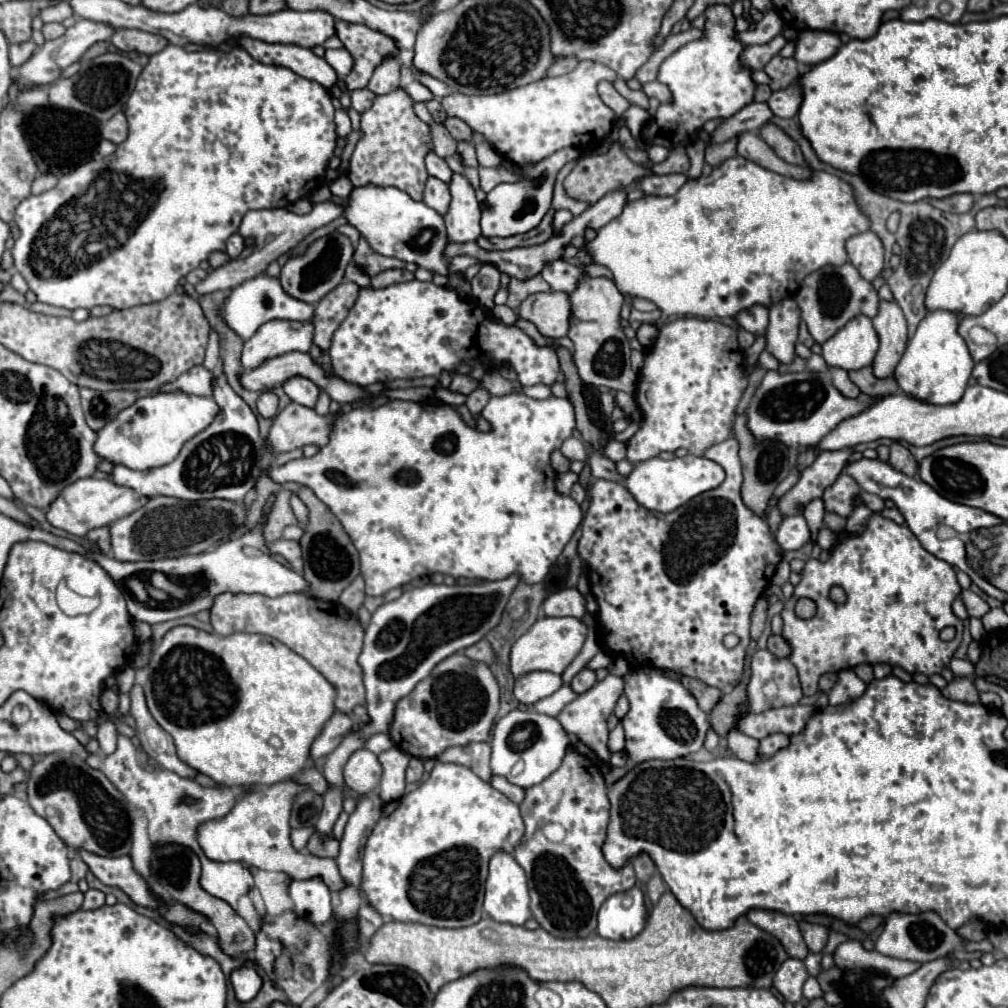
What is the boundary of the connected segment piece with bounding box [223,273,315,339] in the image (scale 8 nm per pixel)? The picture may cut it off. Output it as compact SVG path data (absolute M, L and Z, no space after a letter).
M259 275L251 281L245 281L241 285L237 285L231 295L225 299L225 307L223 307L223 317L227 321L227 325L237 331L237 335L241 335L243 339L251 339L251 335L255 335L255 331L271 321L271 319L287 319L287 321L301 321L301 323L307 323L313 319L313 311L315 307L309 305L309 303L303 303L303 301L297 301L293 297L289 297L281 285L279 285L279 279L271 279L271 277L265 277Z

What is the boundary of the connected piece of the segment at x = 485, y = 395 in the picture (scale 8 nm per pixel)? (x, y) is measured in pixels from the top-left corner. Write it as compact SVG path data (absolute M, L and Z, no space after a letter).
M477 387L475 391L471 391L471 393L467 395L467 407L469 407L469 411L471 411L473 415L475 415L475 413L481 413L481 409L487 405L489 397L491 397L491 393L489 393L485 387Z

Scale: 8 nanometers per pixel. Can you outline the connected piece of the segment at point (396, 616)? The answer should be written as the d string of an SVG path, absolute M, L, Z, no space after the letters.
M517 575L499 581L481 581L475 585L435 585L427 583L423 587L415 587L405 591L399 599L383 603L371 617L369 627L365 629L363 651L359 655L359 665L363 669L363 683L367 689L367 723L359 723L357 731L351 731L339 747L323 759L321 773L327 781L327 791L323 793L325 807L315 825L321 833L331 833L333 823L343 811L343 767L347 759L365 747L365 741L377 733L387 733L395 705L399 699L407 697L413 687L425 679L433 667L445 657L477 643L483 639L493 627L499 625L503 617L507 599L511 599L511 591L515 591L519 583Z

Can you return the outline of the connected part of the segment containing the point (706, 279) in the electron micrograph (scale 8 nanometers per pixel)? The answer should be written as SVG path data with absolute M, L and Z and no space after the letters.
M733 157L733 159L727 159L723 165L719 165L717 169L713 169L713 173L709 177L699 177L695 181L687 181L673 197L645 195L637 201L627 203L619 217L615 217L611 223L607 223L605 227L601 227L597 231L597 237L585 245L585 251L593 257L593 263L603 265L613 273L615 285L623 297L649 299L663 311L665 317L693 315L693 317L703 317L703 319L723 319L723 317L735 317L737 311L749 309L755 303L769 307L771 303L777 303L785 297L791 297L797 291L803 277L809 275L811 271L821 269L825 265L845 263L847 261L847 251L845 251L847 239L857 235L857 233L863 233L867 229L869 229L869 221L861 215L851 187L847 183L843 183L839 177L817 171L809 181L795 181L791 177L783 177L783 175L777 175L773 171L767 171L765 167L761 167L749 159Z

